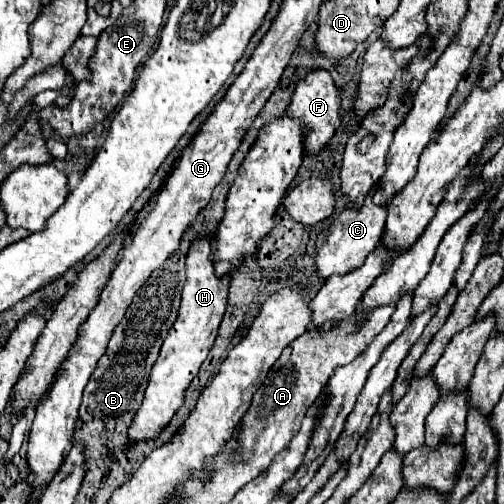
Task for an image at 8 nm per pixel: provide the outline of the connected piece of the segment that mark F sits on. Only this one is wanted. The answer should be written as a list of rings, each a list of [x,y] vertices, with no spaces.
[[[315,68],[315,70],[307,72],[297,82],[287,112],[289,112],[289,116],[295,116],[295,118],[299,118],[303,122],[305,152],[309,152],[309,154],[319,152],[329,142],[329,138],[335,134],[337,126],[341,124],[339,106],[341,106],[341,96],[339,96],[339,90],[335,90],[335,82],[331,80],[331,74],[327,70]]]

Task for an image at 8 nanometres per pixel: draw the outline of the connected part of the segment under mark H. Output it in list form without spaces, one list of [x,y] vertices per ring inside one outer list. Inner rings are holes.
[[[197,236],[191,240],[185,266],[187,266],[187,280],[183,286],[181,308],[179,308],[179,314],[177,314],[177,320],[171,332],[167,334],[161,346],[161,354],[151,370],[151,378],[149,378],[149,386],[143,396],[143,404],[137,410],[129,426],[131,440],[155,438],[161,432],[161,428],[167,426],[171,416],[183,406],[185,388],[197,376],[203,360],[207,358],[209,348],[215,342],[221,318],[225,314],[231,276],[223,276],[223,278],[215,276],[215,270],[213,270],[215,266],[211,264],[211,238],[209,236]]]

